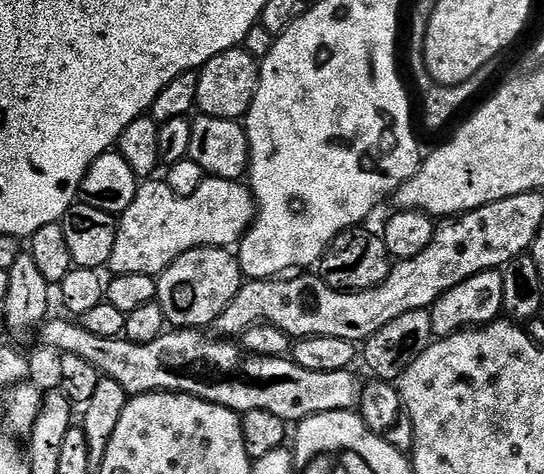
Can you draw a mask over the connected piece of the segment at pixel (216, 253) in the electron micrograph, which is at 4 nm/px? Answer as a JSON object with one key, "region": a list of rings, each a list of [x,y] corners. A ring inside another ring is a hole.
{"region":[[[204,247],[190,250],[182,254],[174,263],[169,265],[163,273],[158,276],[156,286],[156,300],[162,311],[165,321],[173,329],[191,328],[193,330],[204,330],[215,325],[216,319],[226,310],[226,306],[235,298],[242,283],[240,262],[235,255],[231,256],[228,248]]]}

